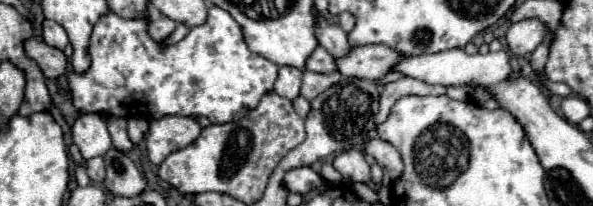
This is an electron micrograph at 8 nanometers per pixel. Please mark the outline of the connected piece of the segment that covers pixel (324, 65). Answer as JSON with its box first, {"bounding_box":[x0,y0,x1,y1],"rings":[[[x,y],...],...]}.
{"bounding_box":[306,46,338,74],"rings":[[[318,46],[314,54],[308,58],[306,70],[320,72],[320,74],[332,74],[332,72],[338,72],[338,66],[336,66],[336,60],[322,46]]]}

